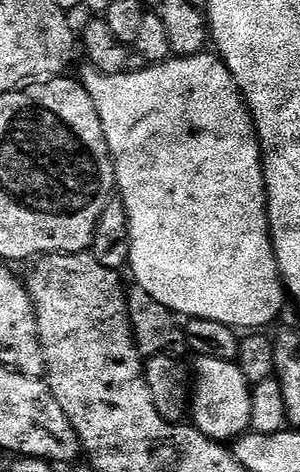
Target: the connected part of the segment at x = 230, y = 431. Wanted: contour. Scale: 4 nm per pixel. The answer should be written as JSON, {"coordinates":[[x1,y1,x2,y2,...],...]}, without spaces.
{"coordinates":[[213,357,196,358,193,371,193,394,189,399,189,415,193,425,211,439,234,441,251,425,251,387,245,381,239,364]]}

